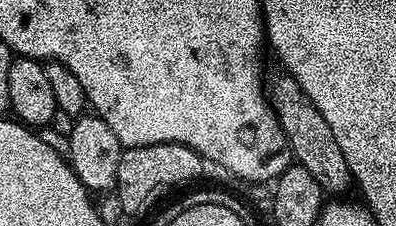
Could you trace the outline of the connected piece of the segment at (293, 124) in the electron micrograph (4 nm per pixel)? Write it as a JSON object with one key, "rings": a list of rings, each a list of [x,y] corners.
{"rings":[[[280,74],[276,81],[270,84],[270,99],[272,109],[276,111],[282,130],[288,139],[288,149],[292,151],[295,163],[306,166],[306,170],[322,186],[325,194],[344,194],[349,187],[353,187],[354,181],[350,174],[350,166],[346,166],[346,157],[342,155],[342,149],[334,139],[334,133],[322,114],[318,114],[318,106],[306,98],[306,94],[294,82],[294,78],[287,74]]]}

